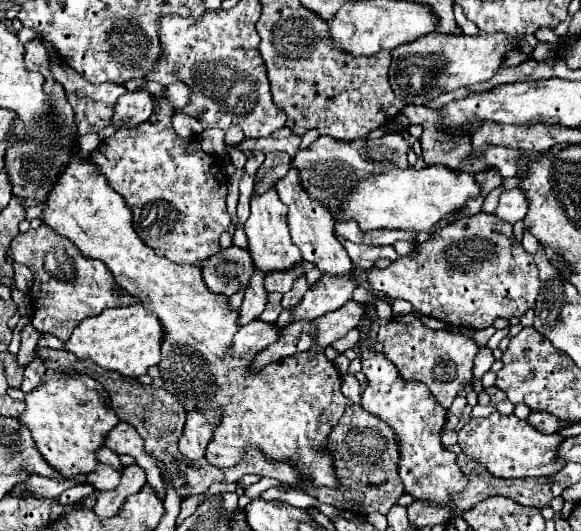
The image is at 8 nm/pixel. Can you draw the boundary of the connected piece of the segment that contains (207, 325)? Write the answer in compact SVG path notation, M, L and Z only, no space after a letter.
M79 146L73 148L69 164L57 176L57 182L53 184L43 204L45 206L41 220L45 226L59 232L61 236L67 236L81 252L85 252L87 258L103 260L107 268L113 272L115 282L131 296L137 296L141 300L141 306L159 318L165 330L161 342L161 362L157 364L159 376L165 382L163 390L177 396L187 412L217 410L221 414L221 422L215 426L213 438L207 446L205 458L209 464L217 468L237 466L243 460L245 448L255 448L265 456L267 462L287 462L293 468L297 468L299 472L297 482L301 482L301 486L303 484L313 484L313 488L341 486L339 478L335 476L333 452L329 452L325 444L331 434L331 428L339 422L351 400L343 396L341 374L337 372L335 364L329 362L325 352L317 352L315 358L299 354L297 358L283 358L277 362L269 362L259 372L251 372L255 354L243 354L239 358L231 356L231 344L233 344L231 340L241 326L239 326L239 312L231 310L229 298L213 294L207 288L201 276L201 268L197 264L177 264L165 260L163 256L157 256L153 248L149 248L137 236L137 232L133 232L133 216L129 204L109 186L107 178L99 174L97 164L79 154Z

